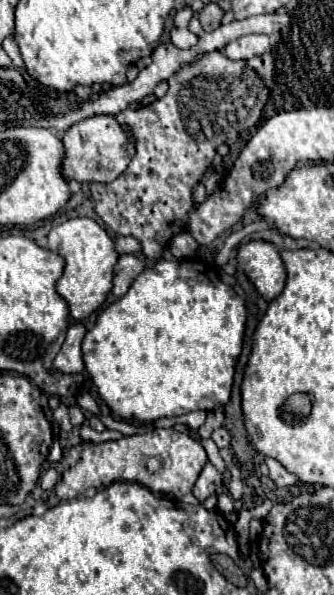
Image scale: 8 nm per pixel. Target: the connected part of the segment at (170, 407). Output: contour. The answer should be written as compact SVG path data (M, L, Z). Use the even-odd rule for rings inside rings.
M156 260L132 282L122 298L102 310L96 326L82 342L84 364L100 398L114 414L126 416L124 420L154 422L192 410L218 410L230 398L244 326L244 300L218 278L212 266L204 266L198 260Z

